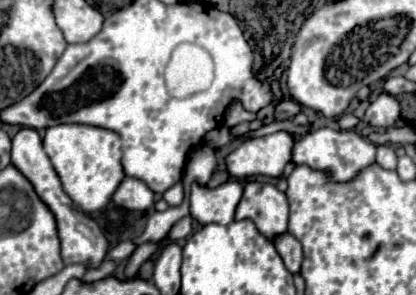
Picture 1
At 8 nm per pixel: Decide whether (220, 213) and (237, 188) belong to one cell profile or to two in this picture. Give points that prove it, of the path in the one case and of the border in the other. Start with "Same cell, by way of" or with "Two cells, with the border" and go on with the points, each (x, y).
Same cell, by way of (226, 207)

